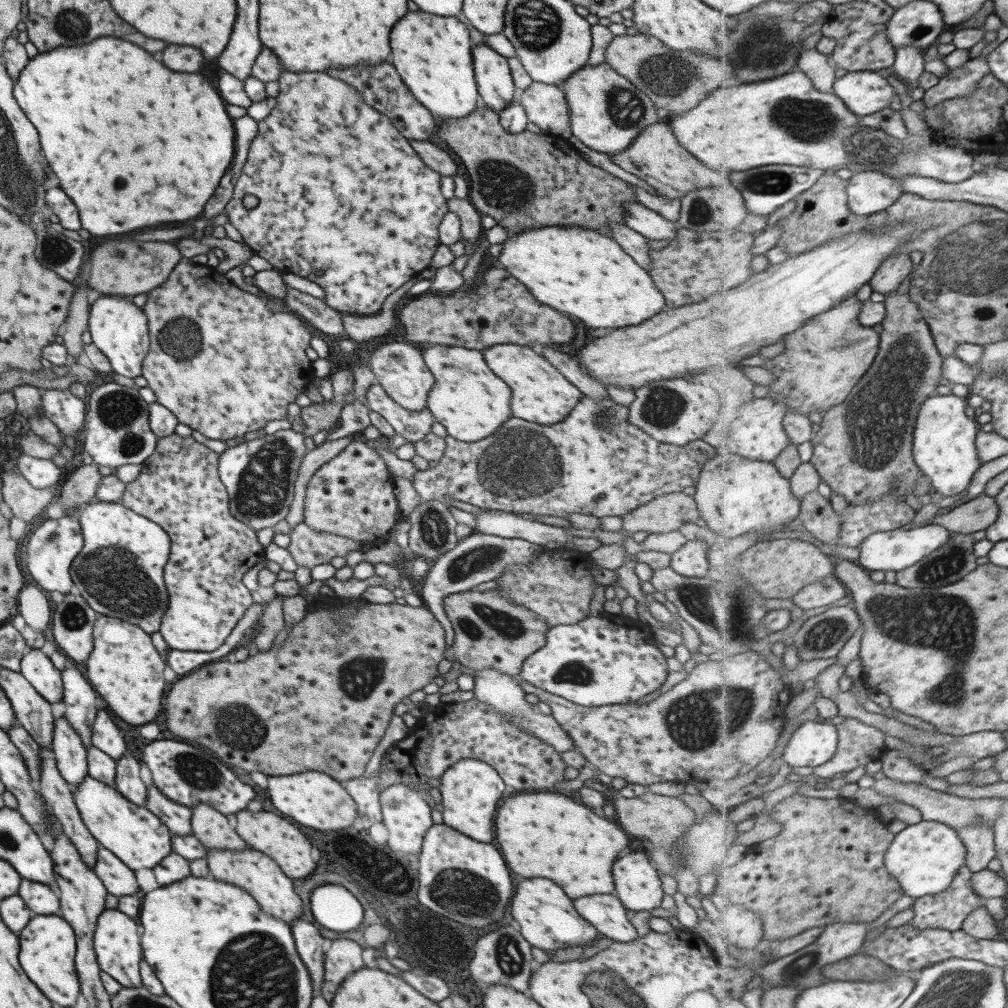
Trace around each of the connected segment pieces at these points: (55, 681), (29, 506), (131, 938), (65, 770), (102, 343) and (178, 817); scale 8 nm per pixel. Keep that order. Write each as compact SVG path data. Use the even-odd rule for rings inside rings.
M30 649L21 658L20 673L48 703L62 700L60 671L40 649Z
M2 471L2 500L11 509L13 517L23 522L39 516L53 499L54 487L33 488L19 473Z
M103 909L96 918L92 936L96 963L101 971L114 978L123 988L142 987L139 976L142 948L140 947L140 941L137 939L137 925L137 921L117 909Z
M65 717L53 721L51 749L59 774L71 786L71 790L87 776L86 750L79 735Z
M99 295L88 309L87 332L92 343L108 358L112 372L125 378L141 376L141 363L148 351L147 319L131 298L121 295Z
M152 782L149 786L146 786L147 797L144 807L151 814L157 816L164 826L168 828L171 835L191 835L191 809L169 800L155 787Z

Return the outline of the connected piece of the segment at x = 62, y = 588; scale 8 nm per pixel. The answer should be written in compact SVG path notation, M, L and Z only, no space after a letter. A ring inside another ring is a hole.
M67 510L65 516L57 520L45 520L35 528L27 538L27 572L43 592L69 593L73 585L69 576L69 567L75 556L81 551L82 537L79 530L78 520L73 518L73 510Z

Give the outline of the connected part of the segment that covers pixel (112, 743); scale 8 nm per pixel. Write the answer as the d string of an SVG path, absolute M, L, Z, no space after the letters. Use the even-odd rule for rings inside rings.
M104 709L96 710L91 730L90 744L108 754L114 761L127 754L119 730Z

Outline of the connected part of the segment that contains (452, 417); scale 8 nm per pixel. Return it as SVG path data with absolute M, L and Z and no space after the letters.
M433 345L423 350L422 359L434 378L427 392L426 408L451 438L466 443L481 440L511 417L510 388L487 368L482 351Z

